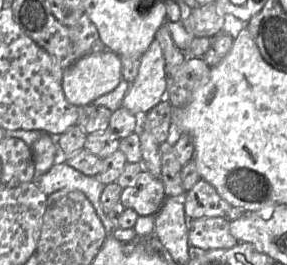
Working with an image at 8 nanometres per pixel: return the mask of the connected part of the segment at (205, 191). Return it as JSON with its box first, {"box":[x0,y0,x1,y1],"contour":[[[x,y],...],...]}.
{"box":[183,178,232,220],"contour":[[[202,178],[183,196],[185,214],[189,220],[198,218],[227,217],[232,206]]]}

